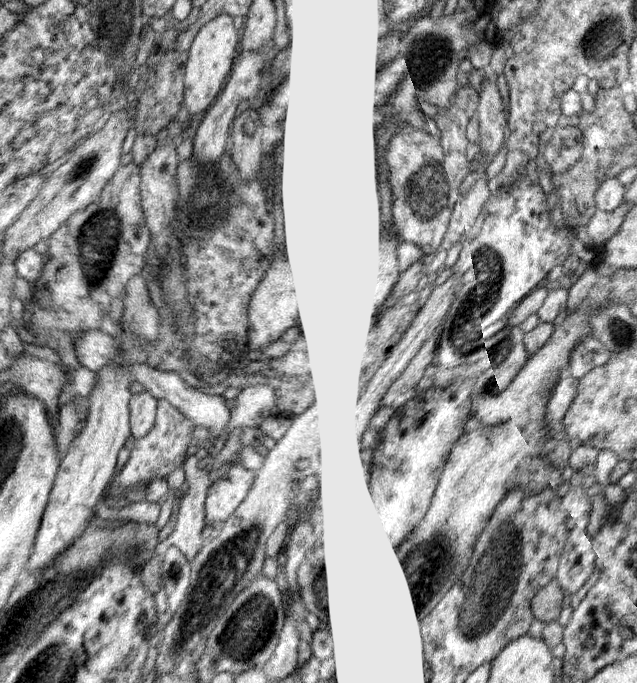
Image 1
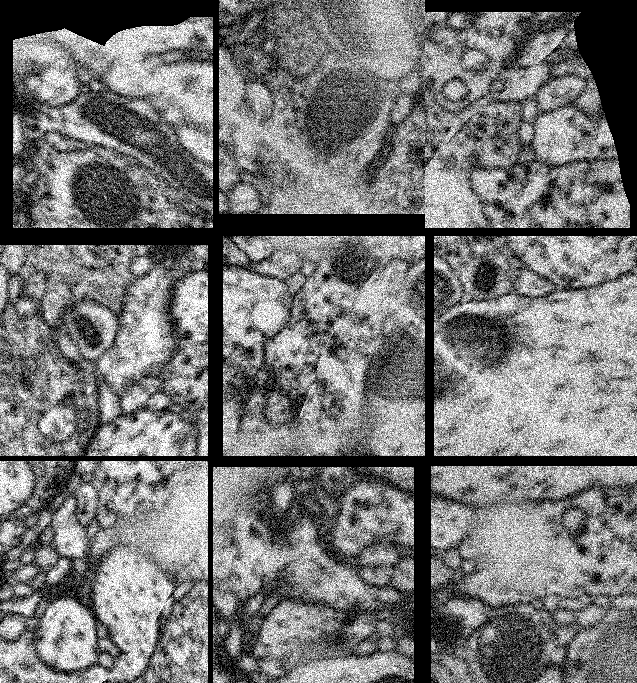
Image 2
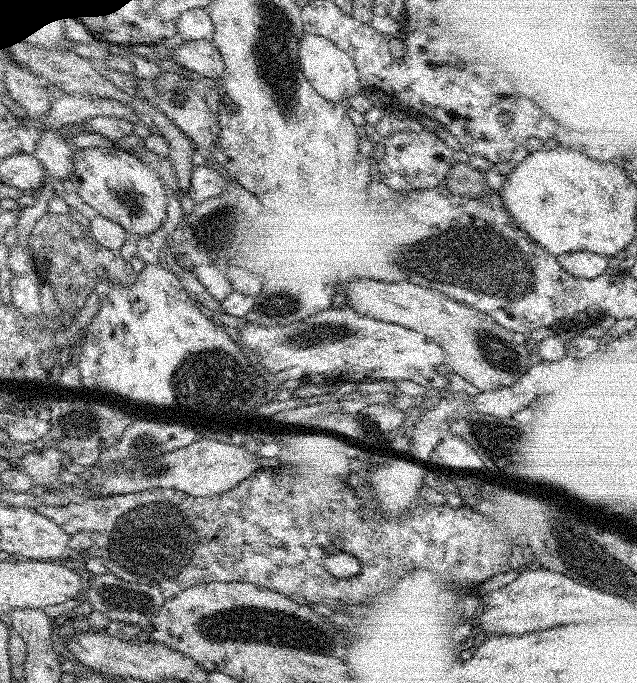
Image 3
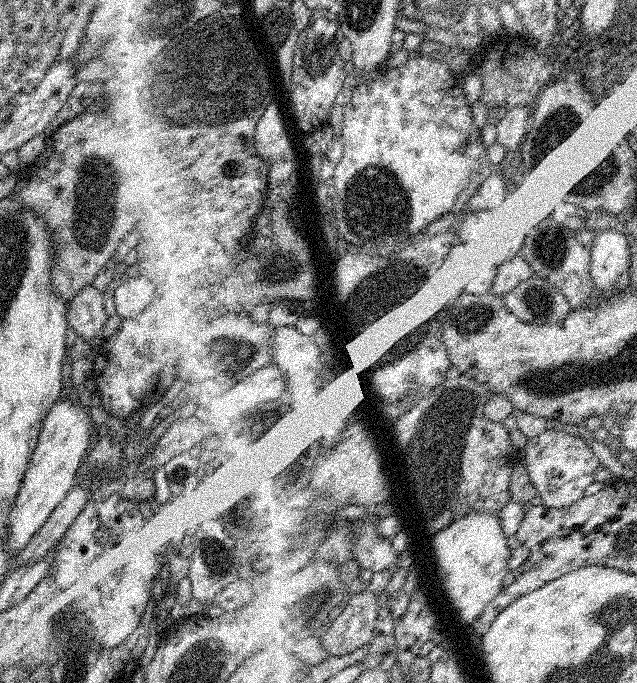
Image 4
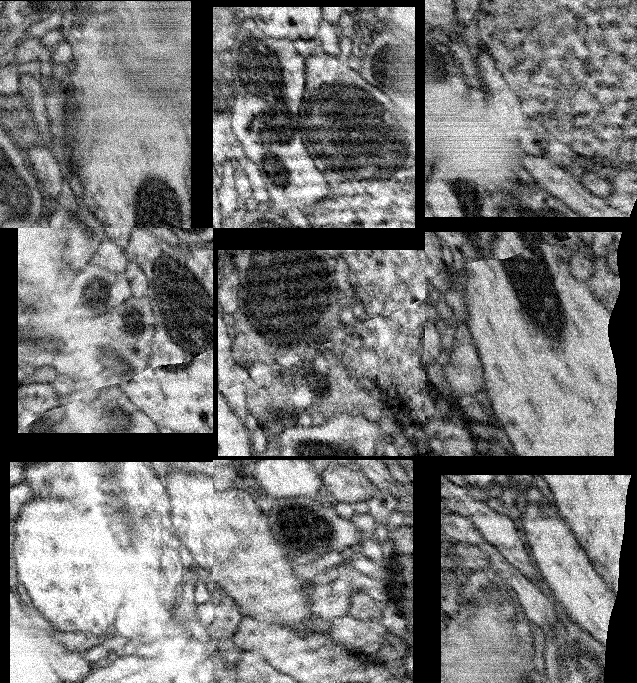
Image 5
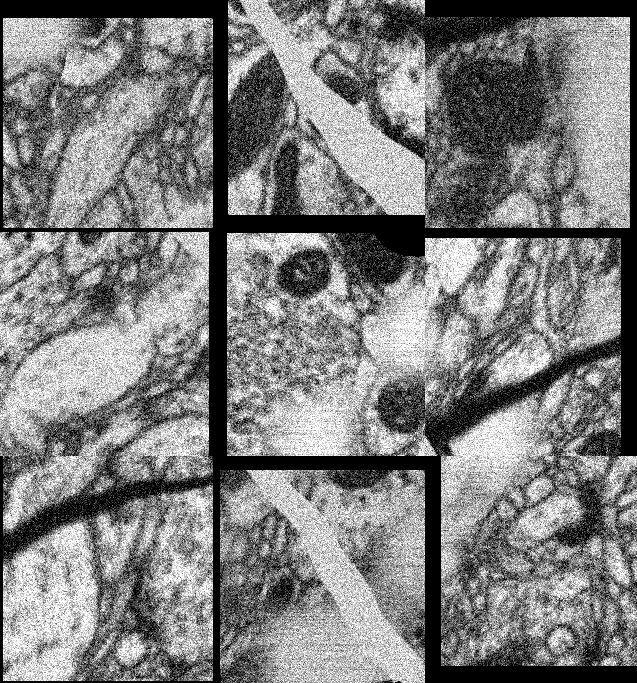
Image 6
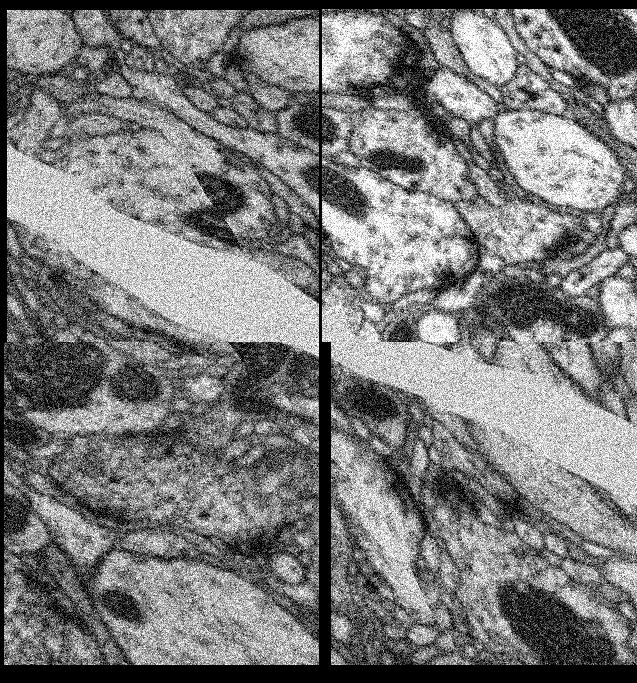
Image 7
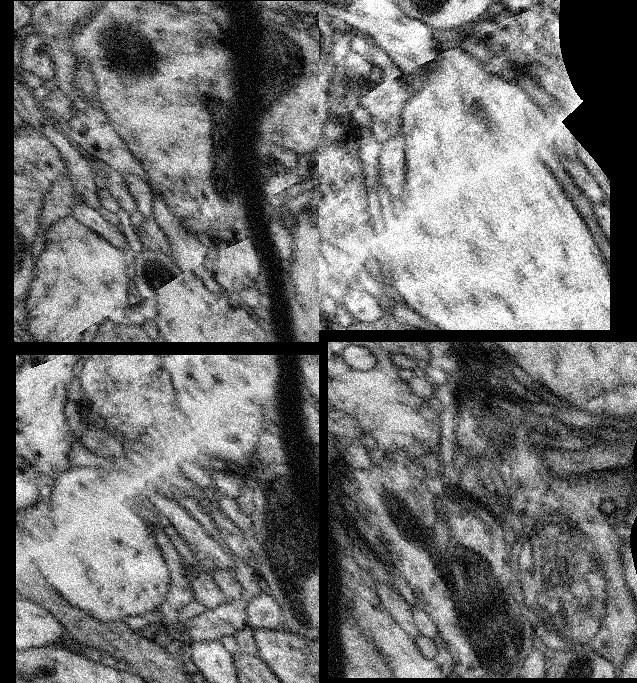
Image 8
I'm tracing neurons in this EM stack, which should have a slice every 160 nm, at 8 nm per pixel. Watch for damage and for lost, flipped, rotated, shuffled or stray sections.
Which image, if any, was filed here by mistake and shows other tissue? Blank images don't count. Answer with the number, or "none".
2

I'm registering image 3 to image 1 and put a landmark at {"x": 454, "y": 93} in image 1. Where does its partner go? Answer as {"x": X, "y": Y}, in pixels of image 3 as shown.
{"x": 67, "y": 418}

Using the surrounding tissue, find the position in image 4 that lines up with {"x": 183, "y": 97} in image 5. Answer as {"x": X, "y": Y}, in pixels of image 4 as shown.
{"x": 342, "y": 75}

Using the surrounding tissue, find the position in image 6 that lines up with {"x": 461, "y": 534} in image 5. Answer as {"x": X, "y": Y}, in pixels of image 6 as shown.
{"x": 544, "y": 554}

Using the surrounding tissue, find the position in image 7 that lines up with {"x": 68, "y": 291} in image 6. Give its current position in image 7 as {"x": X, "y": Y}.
{"x": 479, "y": 180}

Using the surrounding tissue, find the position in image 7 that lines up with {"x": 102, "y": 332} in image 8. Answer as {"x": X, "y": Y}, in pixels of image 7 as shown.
{"x": 361, "y": 119}

